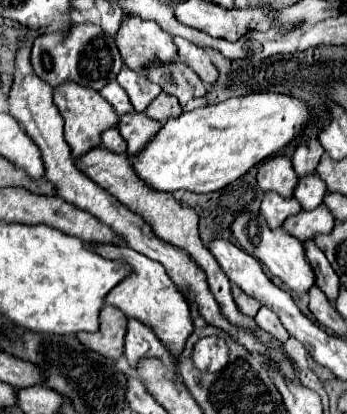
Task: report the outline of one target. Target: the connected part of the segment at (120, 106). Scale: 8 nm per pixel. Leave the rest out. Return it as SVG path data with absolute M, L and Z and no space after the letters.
M113 81L113 83L107 83L101 91L99 91L111 105L113 105L113 109L115 109L115 113L117 115L125 115L125 113L133 113L131 111L131 103L129 103L129 97L127 97L127 93L125 93L125 89L117 83L117 81Z

